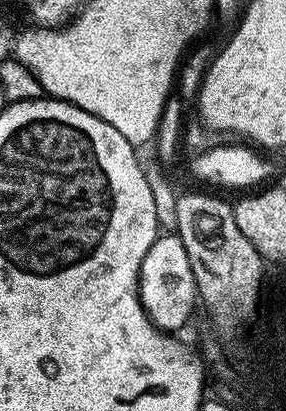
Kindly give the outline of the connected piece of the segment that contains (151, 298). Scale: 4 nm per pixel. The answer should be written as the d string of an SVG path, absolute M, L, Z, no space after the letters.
M161 234L152 242L140 270L140 300L144 312L152 318L154 326L165 333L176 333L180 326L184 327L193 318L197 310L195 307L198 307L196 278L186 245L180 240L179 234L171 234Z

